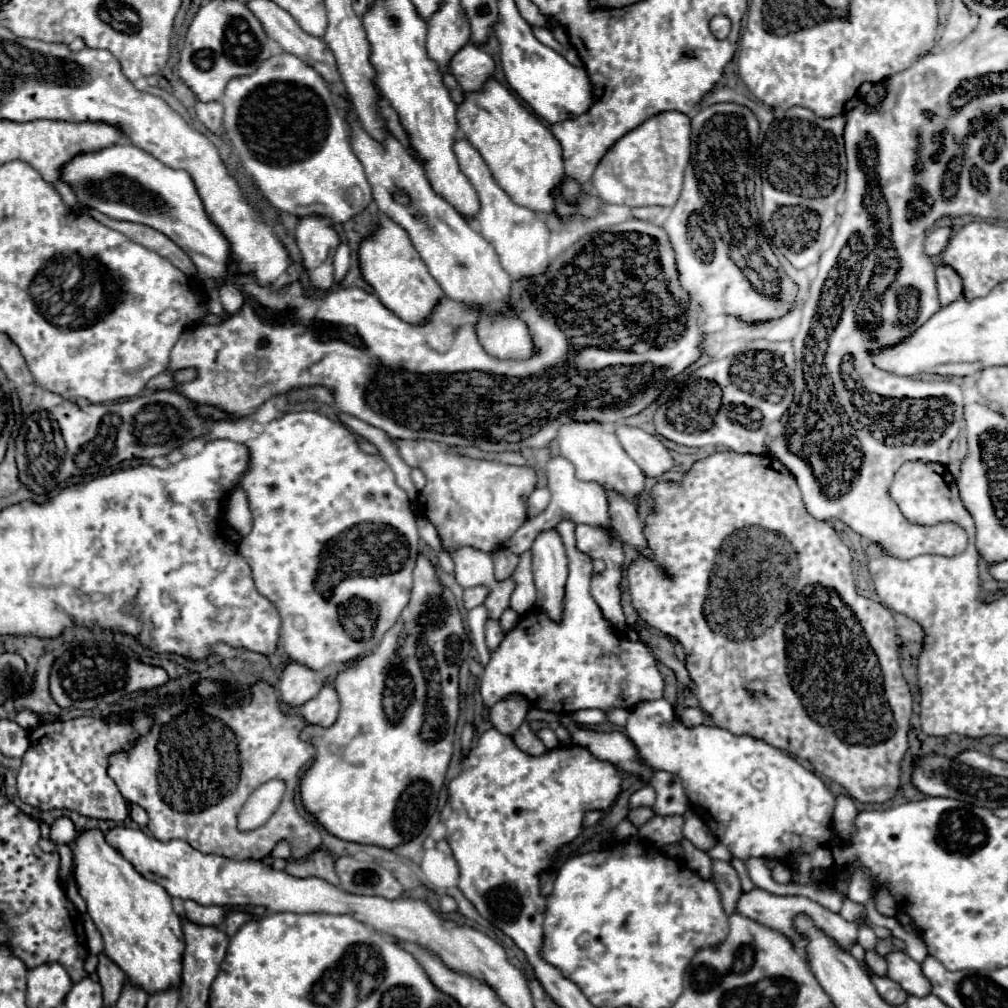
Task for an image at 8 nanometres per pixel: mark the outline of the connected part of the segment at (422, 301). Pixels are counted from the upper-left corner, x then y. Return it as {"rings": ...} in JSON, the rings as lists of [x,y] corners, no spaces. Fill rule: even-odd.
{"rings":[[[389,217],[377,221],[377,229],[359,245],[359,269],[365,283],[369,283],[379,301],[407,323],[421,323],[431,313],[433,305],[443,297],[443,289],[429,275],[427,265],[413,247],[407,231]]]}

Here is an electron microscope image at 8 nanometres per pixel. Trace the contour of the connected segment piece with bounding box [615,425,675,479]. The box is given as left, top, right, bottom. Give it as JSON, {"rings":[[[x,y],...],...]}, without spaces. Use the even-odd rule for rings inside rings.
{"rings":[[[617,425],[615,435],[619,437],[629,457],[643,469],[647,477],[659,479],[663,473],[675,467],[675,459],[671,457],[669,449],[655,435],[627,425]]]}

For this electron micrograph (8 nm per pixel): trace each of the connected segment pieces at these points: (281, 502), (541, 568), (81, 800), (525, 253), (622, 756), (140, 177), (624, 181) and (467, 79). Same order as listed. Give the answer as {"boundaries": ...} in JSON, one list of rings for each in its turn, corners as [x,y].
{"boundaries":[[[[311,411],[285,413],[281,419],[275,419],[265,425],[255,423],[251,427],[251,439],[245,441],[245,447],[249,449],[249,465],[241,477],[239,487],[247,493],[251,513],[253,513],[253,529],[239,543],[239,553],[249,563],[253,571],[253,581],[259,593],[263,593],[263,597],[267,597],[279,609],[281,647],[293,661],[305,663],[313,669],[323,669],[329,663],[347,663],[363,653],[373,651],[377,643],[381,641],[381,637],[385,635],[385,631],[393,627],[395,619],[399,617],[399,613],[405,609],[409,601],[411,571],[419,555],[419,533],[417,533],[415,517],[409,509],[409,497],[401,487],[397,487],[391,467],[381,457],[363,453],[357,447],[357,435],[353,435],[345,425],[341,425],[339,421],[327,419],[319,413],[311,413]]],[[[557,529],[541,531],[531,547],[537,605],[559,621],[563,609],[563,587],[567,581],[567,553]]],[[[139,713],[127,725],[109,725],[99,717],[79,717],[71,721],[41,723],[29,733],[31,747],[23,755],[23,763],[17,775],[19,797],[41,809],[69,809],[85,817],[125,821],[127,803],[121,797],[117,785],[107,777],[107,757],[113,751],[127,751],[139,735],[147,733],[151,717]]],[[[457,139],[453,149],[455,149],[461,171],[467,175],[467,179],[475,187],[479,201],[481,201],[481,211],[477,215],[477,229],[497,251],[507,275],[513,281],[517,281],[521,277],[541,275],[551,261],[549,253],[547,253],[547,241],[549,241],[549,227],[545,225],[547,215],[513,203],[509,199],[509,195],[495,183],[489,167],[485,165],[481,155],[473,149],[473,145],[467,139]]],[[[561,715],[559,721],[571,733],[571,739],[575,745],[589,749],[601,761],[609,761],[615,767],[619,767],[627,773],[637,773],[645,781],[649,781],[651,767],[647,767],[639,759],[639,753],[637,753],[635,745],[631,745],[627,735],[621,735],[619,731],[613,731],[613,735],[611,735],[611,733],[601,733],[601,731],[593,731],[593,729],[583,729],[571,719],[571,715]]],[[[115,143],[95,153],[71,157],[61,169],[61,181],[71,185],[81,205],[97,209],[111,219],[149,225],[171,237],[171,241],[175,241],[197,265],[199,279],[207,289],[213,289],[227,279],[229,243],[207,219],[187,171],[171,169],[131,143]]],[[[677,111],[659,113],[623,135],[597,165],[591,181],[597,197],[605,203],[627,207],[663,205],[673,207],[683,185],[683,171],[689,161],[689,117]]],[[[465,45],[453,59],[451,71],[465,91],[483,89],[483,85],[495,77],[495,61],[483,49]]]]}

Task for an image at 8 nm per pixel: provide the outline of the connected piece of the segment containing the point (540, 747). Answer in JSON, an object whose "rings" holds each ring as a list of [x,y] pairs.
{"rings":[[[523,723],[521,729],[513,735],[513,741],[515,741],[515,745],[519,749],[523,749],[529,755],[543,755],[543,753],[547,753],[545,745],[537,739],[537,735],[531,735],[531,729],[529,729],[527,723]]]}

